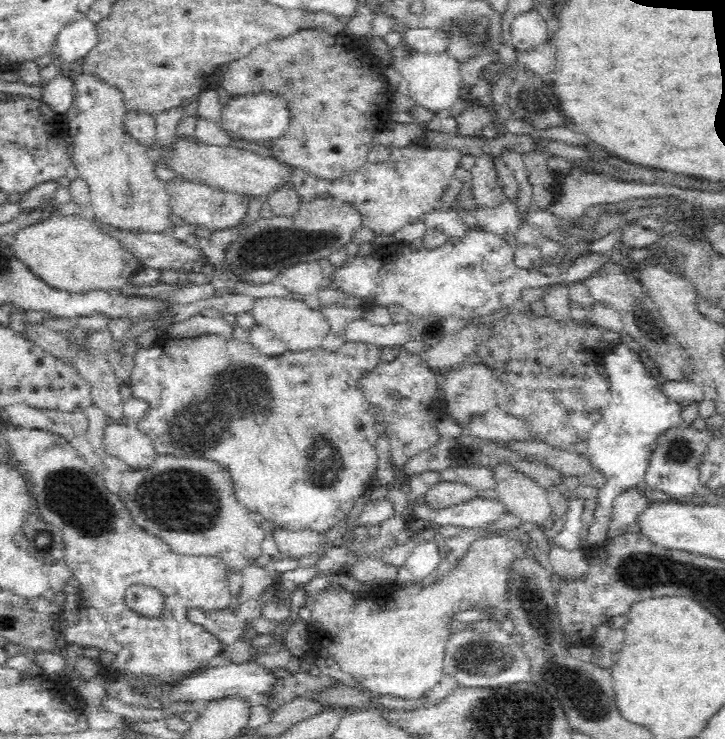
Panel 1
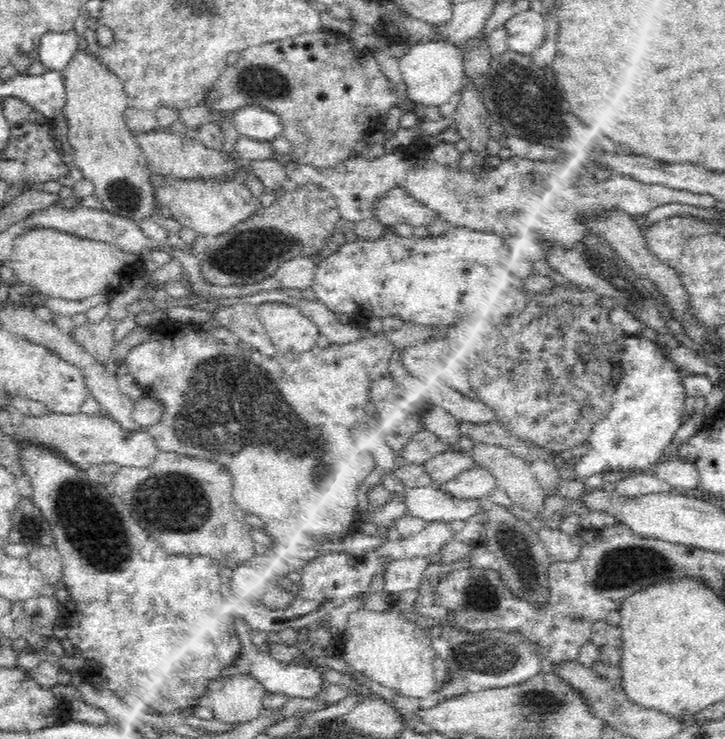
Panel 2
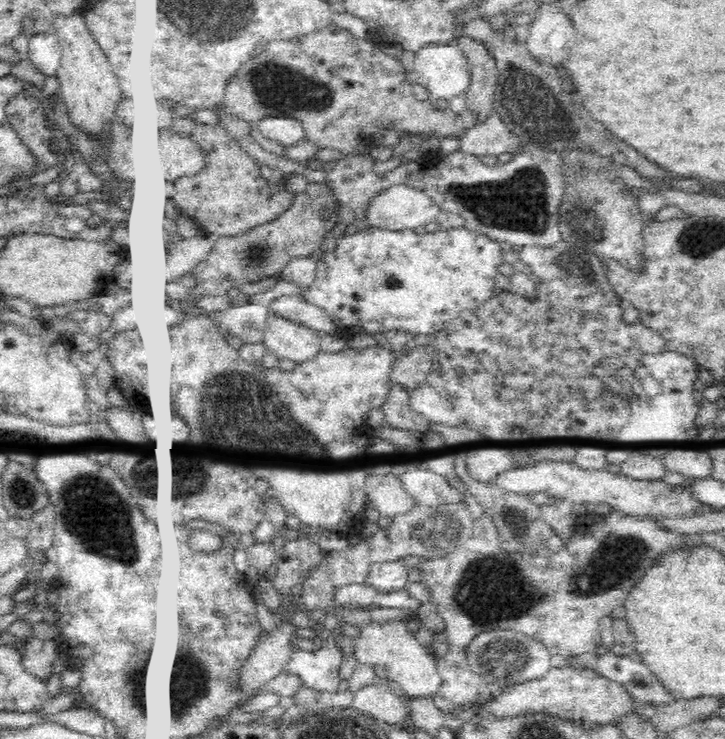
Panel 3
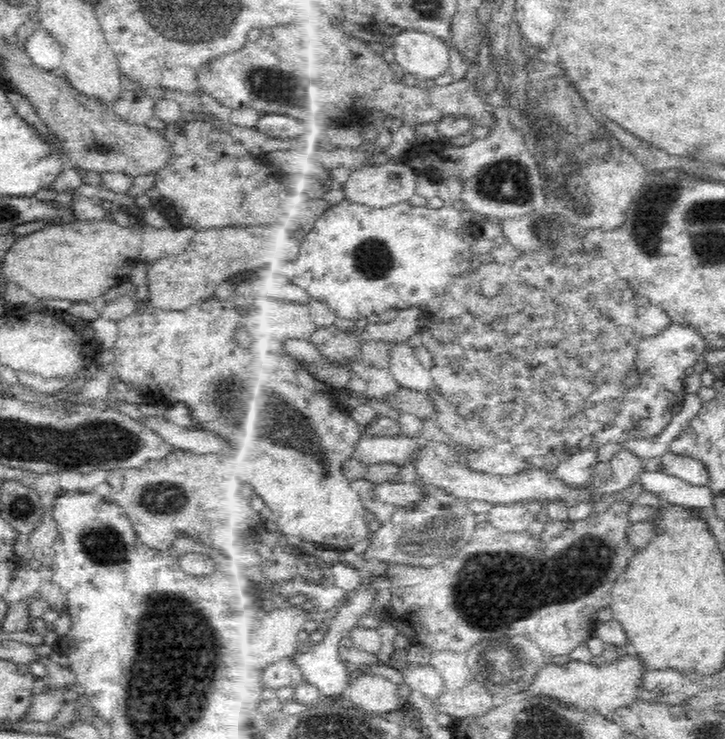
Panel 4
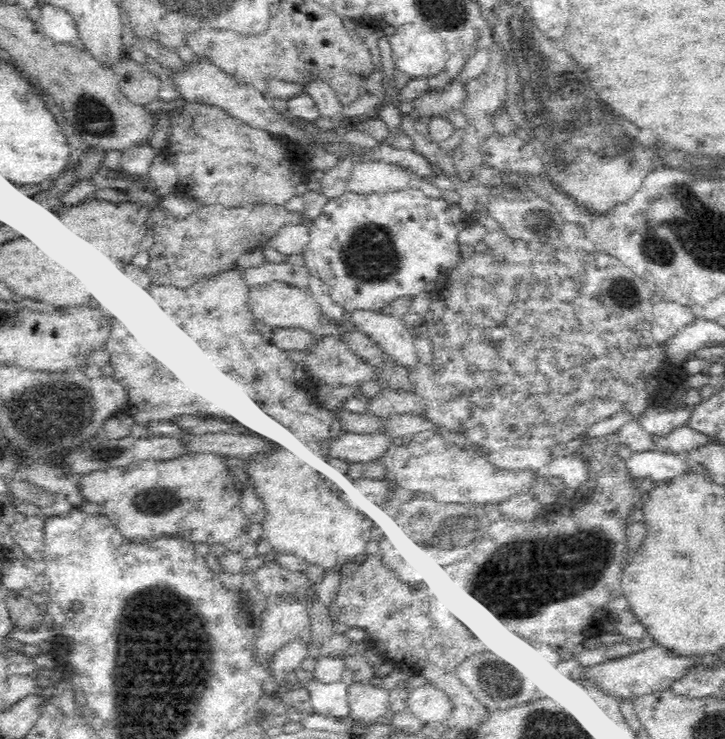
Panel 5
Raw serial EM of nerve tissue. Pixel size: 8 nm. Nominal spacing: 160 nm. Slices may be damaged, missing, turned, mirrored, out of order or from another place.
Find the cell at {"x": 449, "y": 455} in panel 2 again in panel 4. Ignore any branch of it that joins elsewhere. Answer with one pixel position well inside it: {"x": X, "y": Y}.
{"x": 400, "y": 450}

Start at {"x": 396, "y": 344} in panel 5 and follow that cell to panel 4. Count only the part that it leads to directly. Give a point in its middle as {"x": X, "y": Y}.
{"x": 407, "y": 371}

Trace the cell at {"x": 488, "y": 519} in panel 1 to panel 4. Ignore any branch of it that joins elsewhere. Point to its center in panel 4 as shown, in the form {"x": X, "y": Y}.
{"x": 400, "y": 495}

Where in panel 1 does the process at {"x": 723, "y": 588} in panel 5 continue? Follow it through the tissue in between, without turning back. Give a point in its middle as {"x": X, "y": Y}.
{"x": 678, "y": 666}

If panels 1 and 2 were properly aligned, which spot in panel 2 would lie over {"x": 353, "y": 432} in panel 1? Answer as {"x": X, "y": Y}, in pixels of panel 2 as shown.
{"x": 352, "y": 437}

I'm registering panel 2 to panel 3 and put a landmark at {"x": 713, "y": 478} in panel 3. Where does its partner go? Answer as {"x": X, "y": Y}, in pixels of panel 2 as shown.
{"x": 704, "y": 488}

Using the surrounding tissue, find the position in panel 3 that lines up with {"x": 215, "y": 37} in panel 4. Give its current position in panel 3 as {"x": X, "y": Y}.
{"x": 231, "y": 38}

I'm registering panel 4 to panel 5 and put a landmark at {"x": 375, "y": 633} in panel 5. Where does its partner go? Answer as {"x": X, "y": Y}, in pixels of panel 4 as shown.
{"x": 387, "y": 615}

